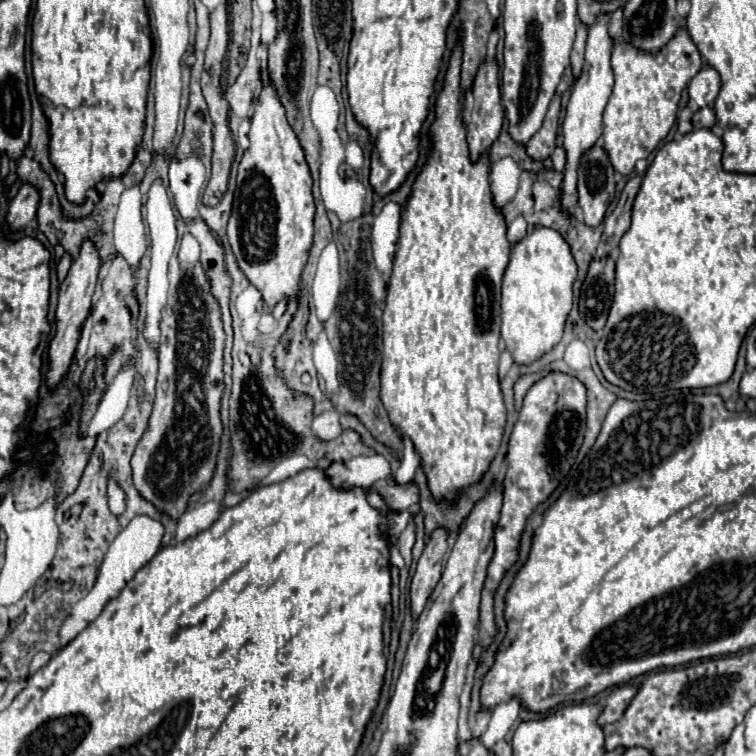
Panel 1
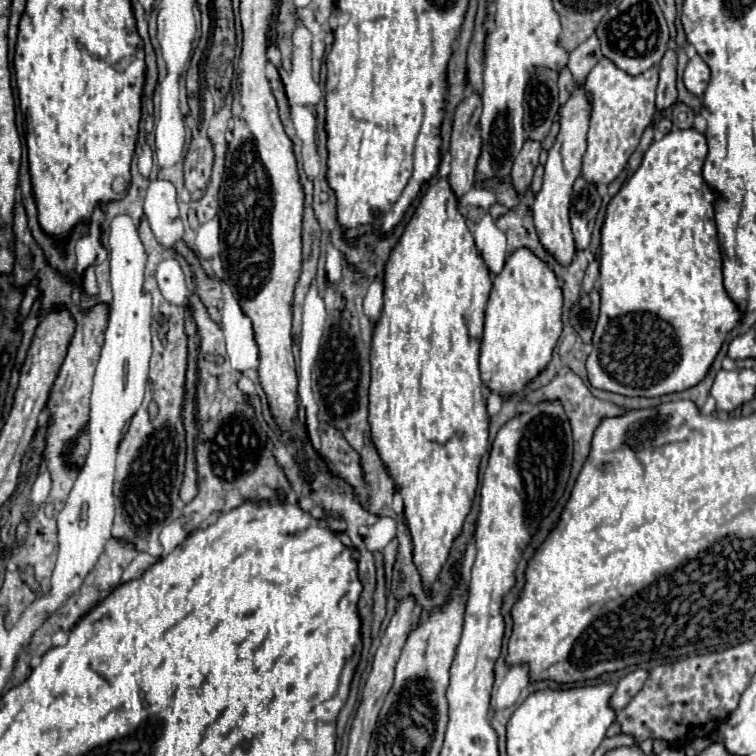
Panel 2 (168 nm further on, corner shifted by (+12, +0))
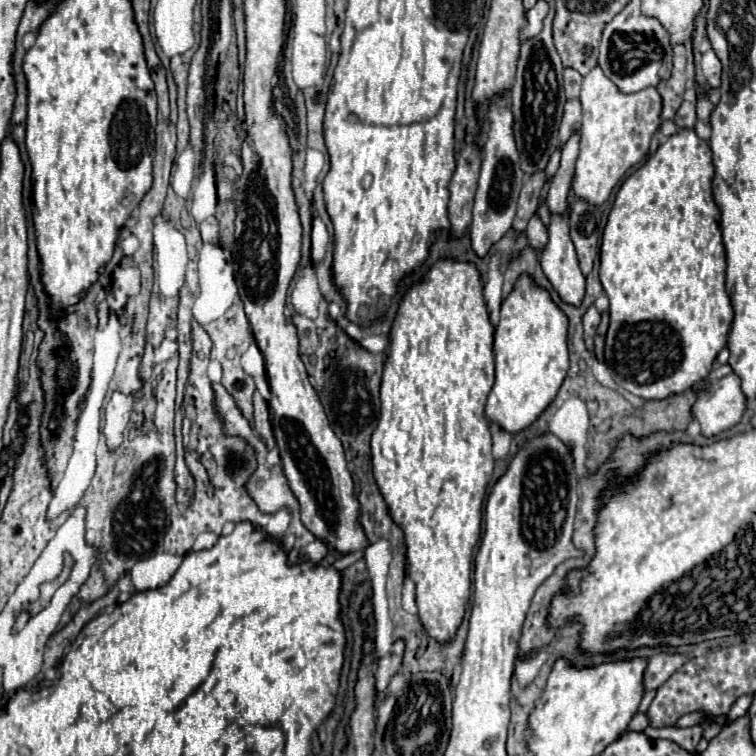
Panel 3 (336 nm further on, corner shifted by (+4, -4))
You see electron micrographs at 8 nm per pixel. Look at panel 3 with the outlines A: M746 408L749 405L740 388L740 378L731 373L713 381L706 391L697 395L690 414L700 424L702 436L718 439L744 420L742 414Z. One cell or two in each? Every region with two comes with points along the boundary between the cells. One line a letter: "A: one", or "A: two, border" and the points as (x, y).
A: one

